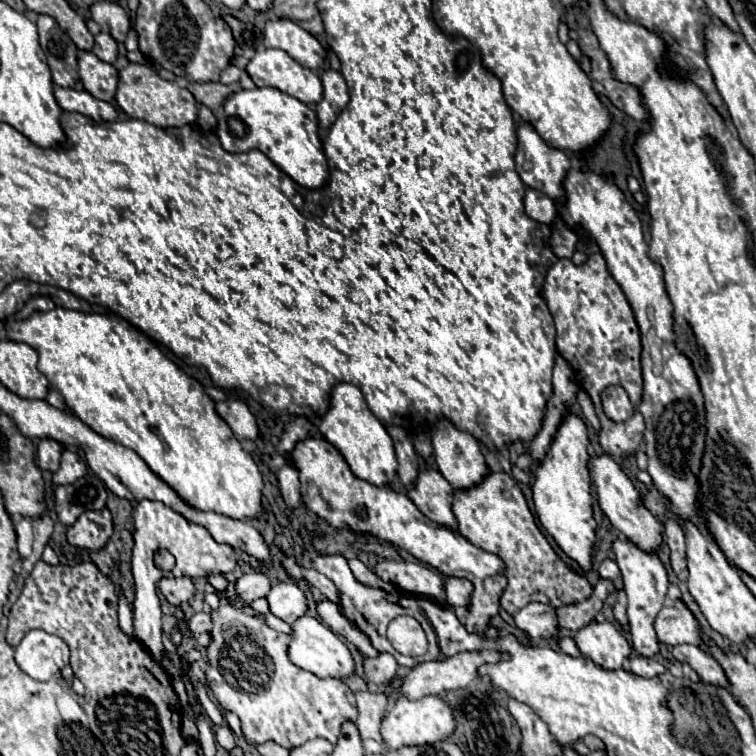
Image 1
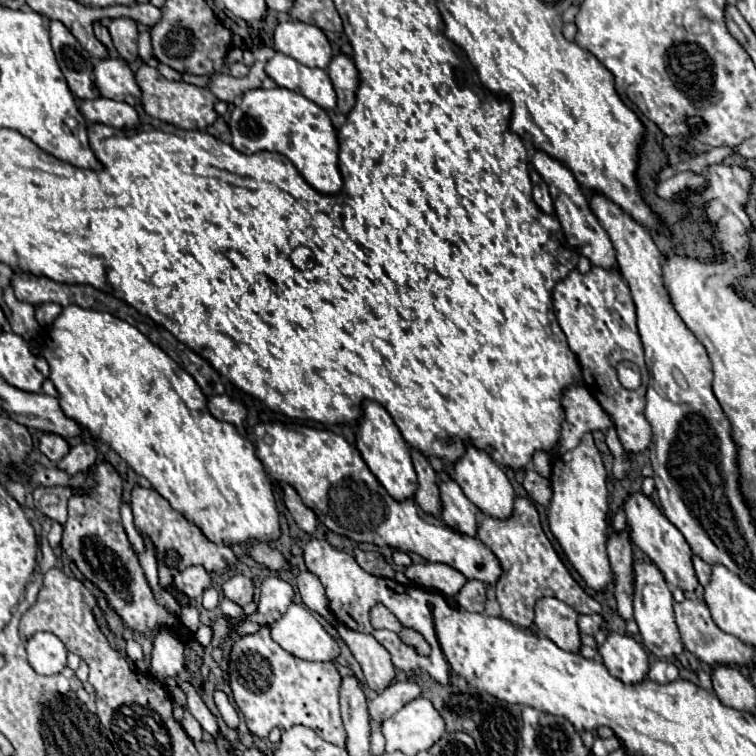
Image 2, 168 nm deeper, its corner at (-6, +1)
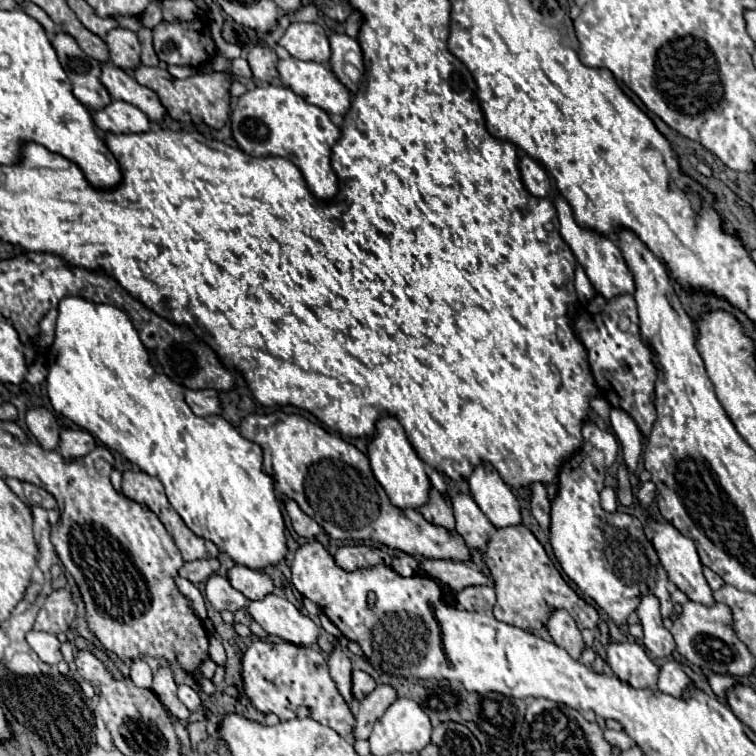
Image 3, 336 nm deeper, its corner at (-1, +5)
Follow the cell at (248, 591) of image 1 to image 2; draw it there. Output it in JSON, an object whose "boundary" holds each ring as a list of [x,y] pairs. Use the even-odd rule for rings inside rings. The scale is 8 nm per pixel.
{"boundary":[[[234,575],[230,577],[224,585],[224,597],[232,599],[234,603],[238,603],[240,607],[244,607],[246,603],[252,601],[252,595],[254,595],[254,585],[252,585],[252,579],[244,577],[244,575]]]}

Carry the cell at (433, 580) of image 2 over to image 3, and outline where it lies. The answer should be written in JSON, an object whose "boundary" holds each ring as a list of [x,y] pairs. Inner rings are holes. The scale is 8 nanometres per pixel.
{"boundary":[[[425,559],[421,563],[421,571],[433,579],[439,579],[441,583],[449,585],[455,591],[461,591],[471,585],[493,585],[493,579],[483,575],[481,571],[469,567],[463,561],[451,561],[451,559]]]}

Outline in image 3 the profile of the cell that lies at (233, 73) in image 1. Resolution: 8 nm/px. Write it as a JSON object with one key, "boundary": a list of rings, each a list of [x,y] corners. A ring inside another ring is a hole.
{"boundary":[[[239,57],[239,59],[233,59],[231,61],[231,73],[233,75],[237,75],[237,77],[251,77],[251,67],[249,67],[249,63],[247,63],[247,59],[245,57]]]}

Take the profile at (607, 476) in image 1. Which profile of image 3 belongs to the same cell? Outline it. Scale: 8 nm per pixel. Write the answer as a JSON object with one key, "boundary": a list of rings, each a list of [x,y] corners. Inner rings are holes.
{"boundary":[[[651,521],[649,523],[653,529],[655,529],[655,537],[653,537],[653,547],[655,551],[659,553],[659,559],[663,563],[663,567],[667,569],[667,575],[669,579],[691,599],[691,601],[697,601],[697,603],[703,603],[703,605],[715,605],[713,601],[713,591],[711,587],[707,585],[705,581],[705,575],[703,575],[703,563],[697,555],[697,549],[695,549],[695,543],[681,535],[673,525],[661,525],[657,521]]]}

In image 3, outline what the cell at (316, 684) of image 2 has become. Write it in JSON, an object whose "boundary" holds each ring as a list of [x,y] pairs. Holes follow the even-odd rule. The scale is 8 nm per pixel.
{"boundary":[[[257,639],[243,655],[243,679],[247,697],[261,713],[275,713],[283,721],[293,717],[311,717],[321,725],[335,729],[341,737],[349,735],[355,725],[355,717],[347,701],[341,697],[329,675],[325,657],[315,649],[287,641],[271,643]]]}

